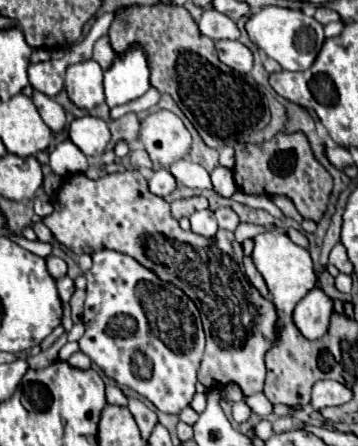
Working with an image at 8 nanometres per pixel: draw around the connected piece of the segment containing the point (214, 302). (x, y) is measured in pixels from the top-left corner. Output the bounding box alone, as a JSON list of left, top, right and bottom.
[44,169,278,395]

